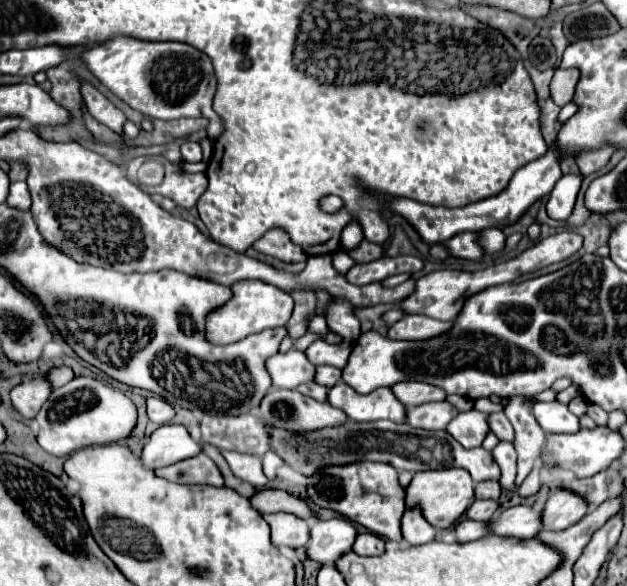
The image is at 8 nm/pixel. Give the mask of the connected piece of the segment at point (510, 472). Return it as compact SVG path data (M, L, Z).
M500 442L494 450L492 450L494 460L498 462L502 476L500 476L500 484L504 490L514 492L514 478L516 478L516 450L510 442Z

